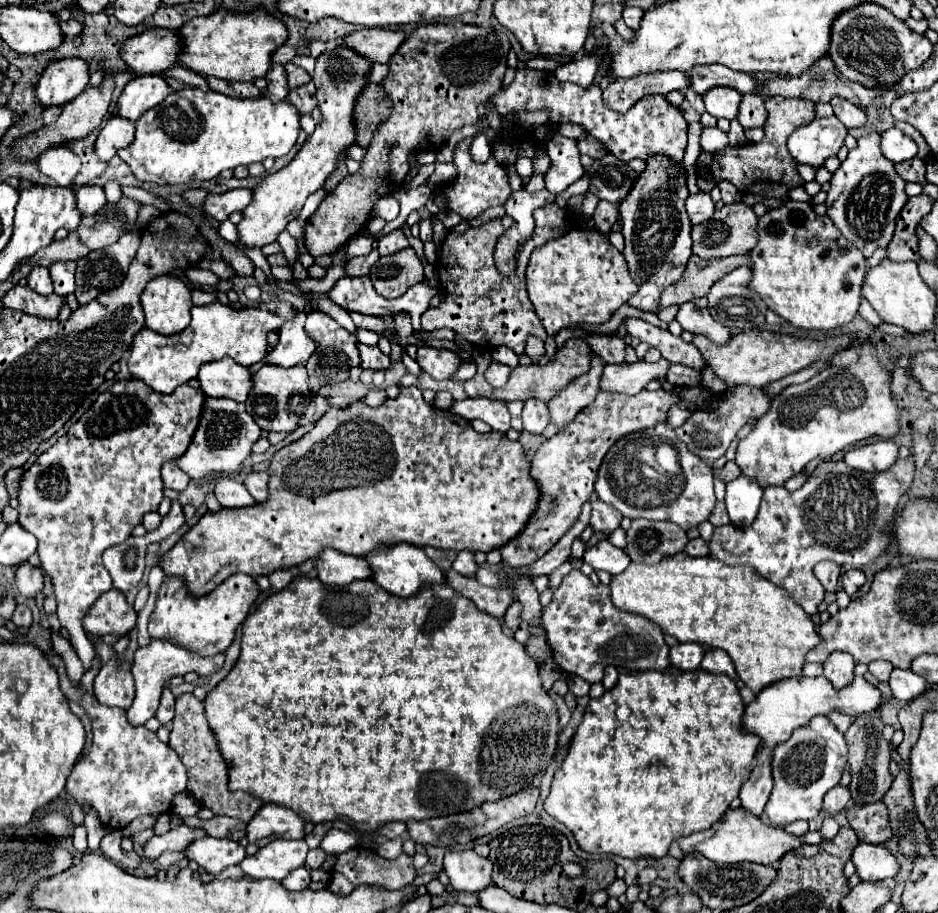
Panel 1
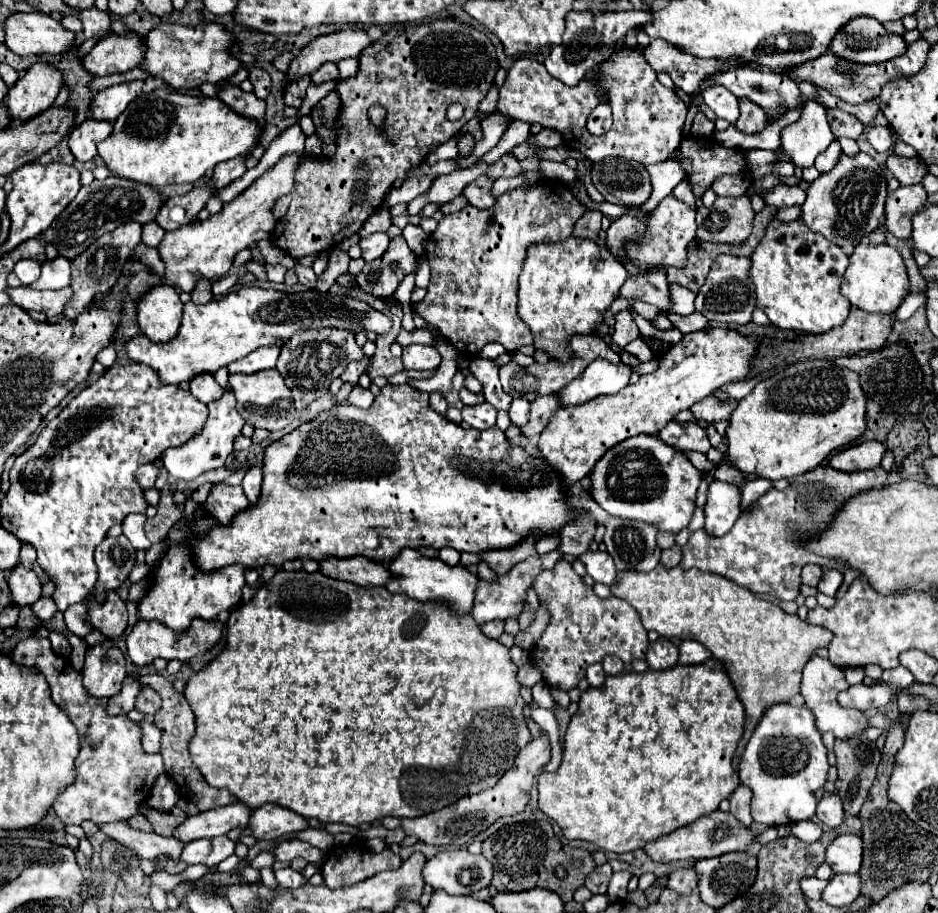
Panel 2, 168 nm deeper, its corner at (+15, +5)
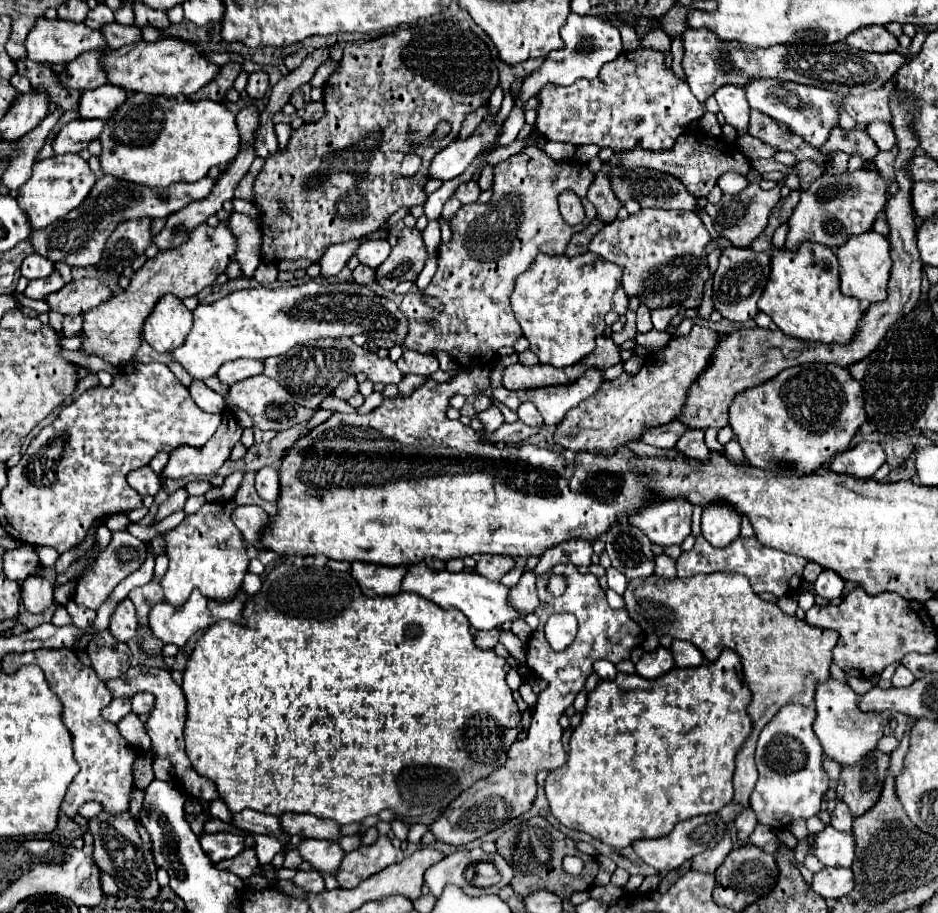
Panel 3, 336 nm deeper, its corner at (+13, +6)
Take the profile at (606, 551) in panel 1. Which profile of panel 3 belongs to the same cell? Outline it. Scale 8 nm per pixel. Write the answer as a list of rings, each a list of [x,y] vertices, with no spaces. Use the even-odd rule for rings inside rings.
[[[606,568],[606,578],[608,578],[608,588],[614,590],[616,594],[622,594],[626,590],[626,576],[620,574],[616,568]]]

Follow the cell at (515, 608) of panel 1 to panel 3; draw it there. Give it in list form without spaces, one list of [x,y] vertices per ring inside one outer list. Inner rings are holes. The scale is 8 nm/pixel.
[[[496,626],[496,628],[490,630],[490,632],[476,632],[476,634],[474,634],[474,642],[476,642],[476,646],[482,648],[482,650],[492,650],[492,648],[498,644],[500,632],[502,632],[502,626]]]

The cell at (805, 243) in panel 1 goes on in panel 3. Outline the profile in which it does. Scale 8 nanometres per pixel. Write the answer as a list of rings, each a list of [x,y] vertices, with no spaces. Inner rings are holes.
[[[806,240],[798,246],[798,250],[788,250],[786,246],[772,248],[770,278],[758,300],[758,308],[792,338],[846,344],[858,328],[862,308],[856,298],[840,292],[838,268],[840,264],[834,248],[818,242]]]

